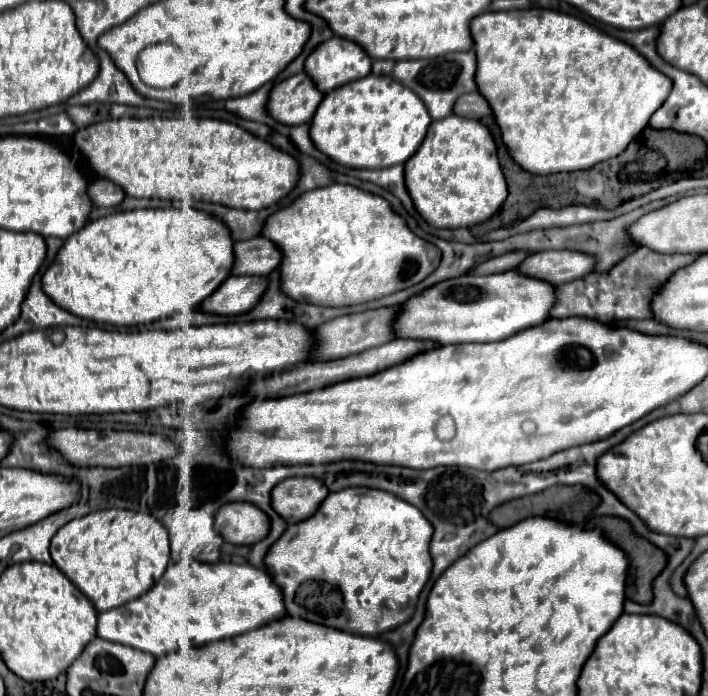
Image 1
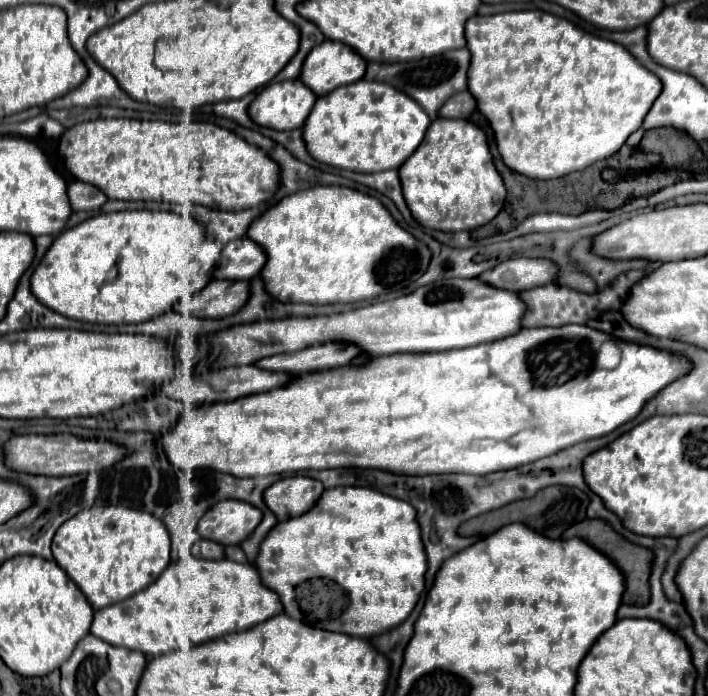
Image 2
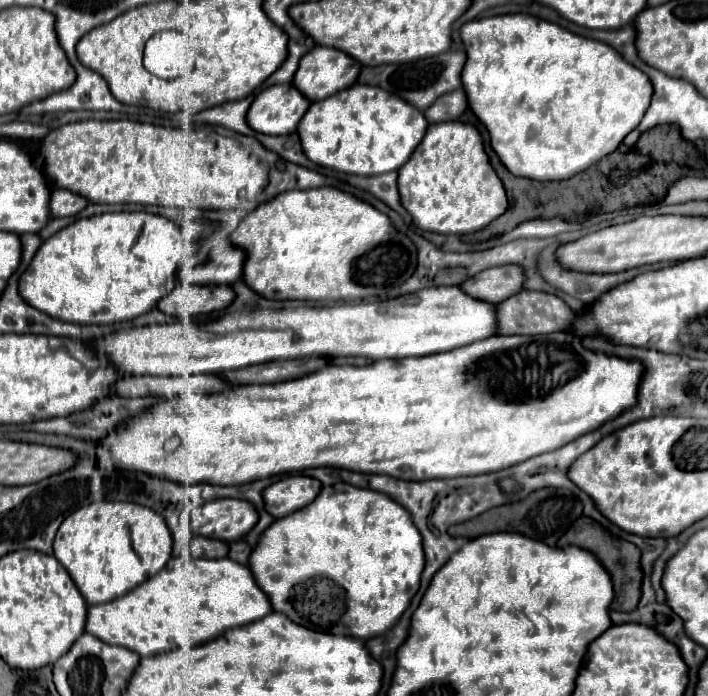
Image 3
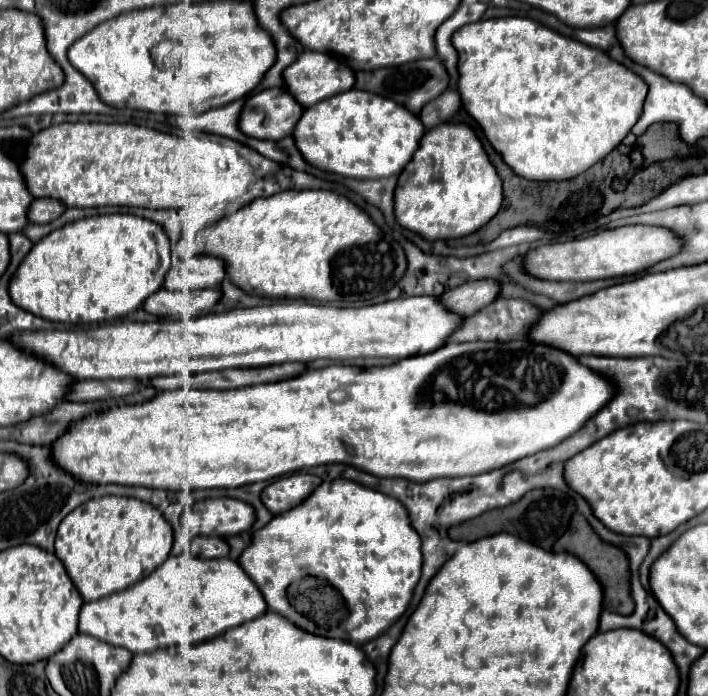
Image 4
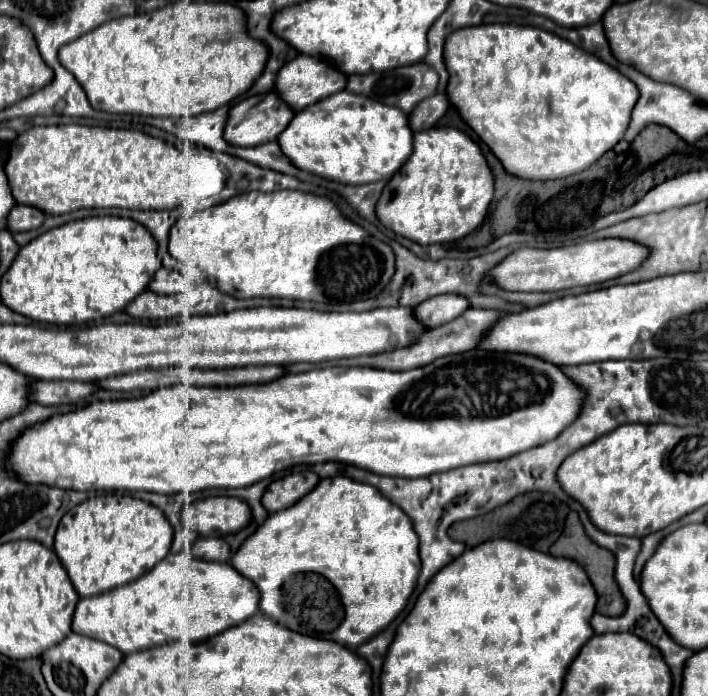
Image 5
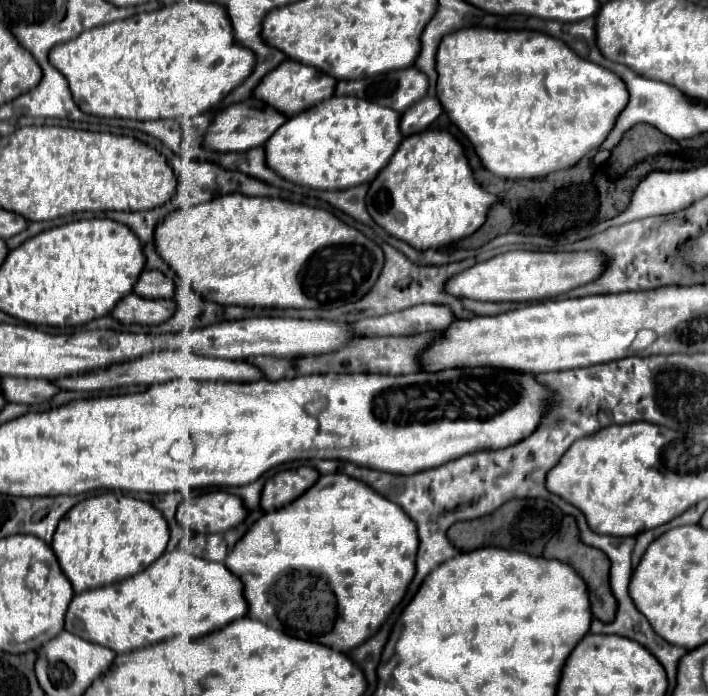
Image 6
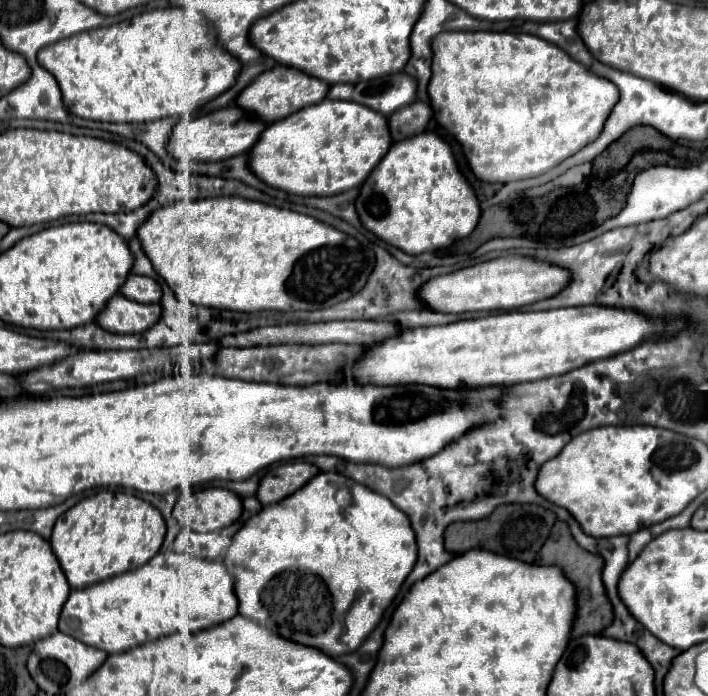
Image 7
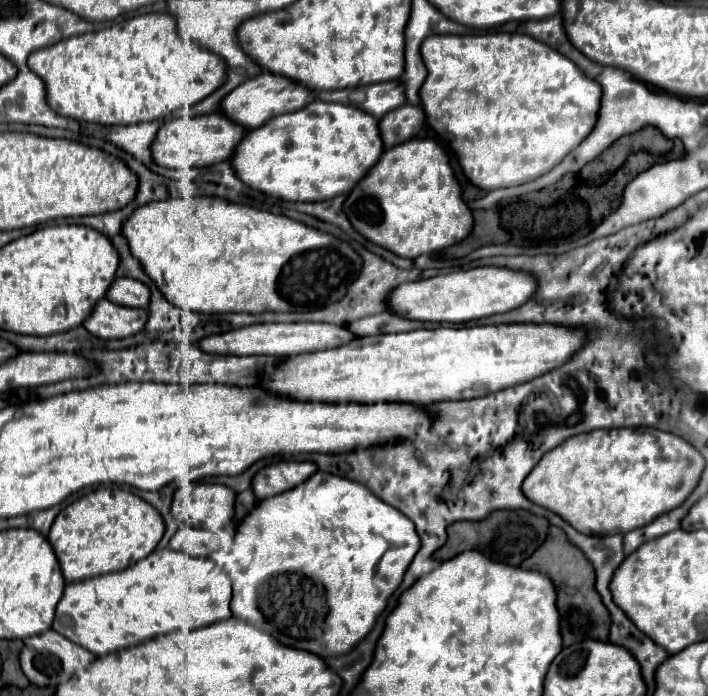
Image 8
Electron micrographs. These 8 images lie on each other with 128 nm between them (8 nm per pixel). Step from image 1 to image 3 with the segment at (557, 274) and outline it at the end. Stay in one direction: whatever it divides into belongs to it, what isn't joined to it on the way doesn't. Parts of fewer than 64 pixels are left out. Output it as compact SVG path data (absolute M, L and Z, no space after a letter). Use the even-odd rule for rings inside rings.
M520 266L488 268L464 280L464 284L460 284L460 288L468 292L468 296L476 300L490 300L490 304L498 304L514 296L516 292L522 290L522 286L524 286L524 272Z

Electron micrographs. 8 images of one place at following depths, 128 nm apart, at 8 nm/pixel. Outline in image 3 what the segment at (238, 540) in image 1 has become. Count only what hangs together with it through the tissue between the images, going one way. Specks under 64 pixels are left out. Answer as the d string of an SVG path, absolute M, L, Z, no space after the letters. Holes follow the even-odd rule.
M218 498L194 512L194 534L234 542L244 538L258 522L258 512L246 500Z

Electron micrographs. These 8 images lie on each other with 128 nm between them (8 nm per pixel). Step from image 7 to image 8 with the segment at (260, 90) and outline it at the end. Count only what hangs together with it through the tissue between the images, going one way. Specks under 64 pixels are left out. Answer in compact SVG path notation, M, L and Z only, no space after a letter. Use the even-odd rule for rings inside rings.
M262 72L256 78L240 84L240 88L232 90L228 96L224 96L224 100L220 100L220 112L232 118L232 122L244 126L246 130L254 130L276 116L304 108L304 104L308 104L310 100L312 100L312 94L304 86L298 86L294 80L272 72Z

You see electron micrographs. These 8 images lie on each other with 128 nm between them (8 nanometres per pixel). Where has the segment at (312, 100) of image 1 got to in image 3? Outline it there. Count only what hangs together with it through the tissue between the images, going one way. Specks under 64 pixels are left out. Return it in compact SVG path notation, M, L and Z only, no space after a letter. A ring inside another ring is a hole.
M292 84L270 86L256 96L246 120L254 132L282 136L296 132L308 106L310 102Z

